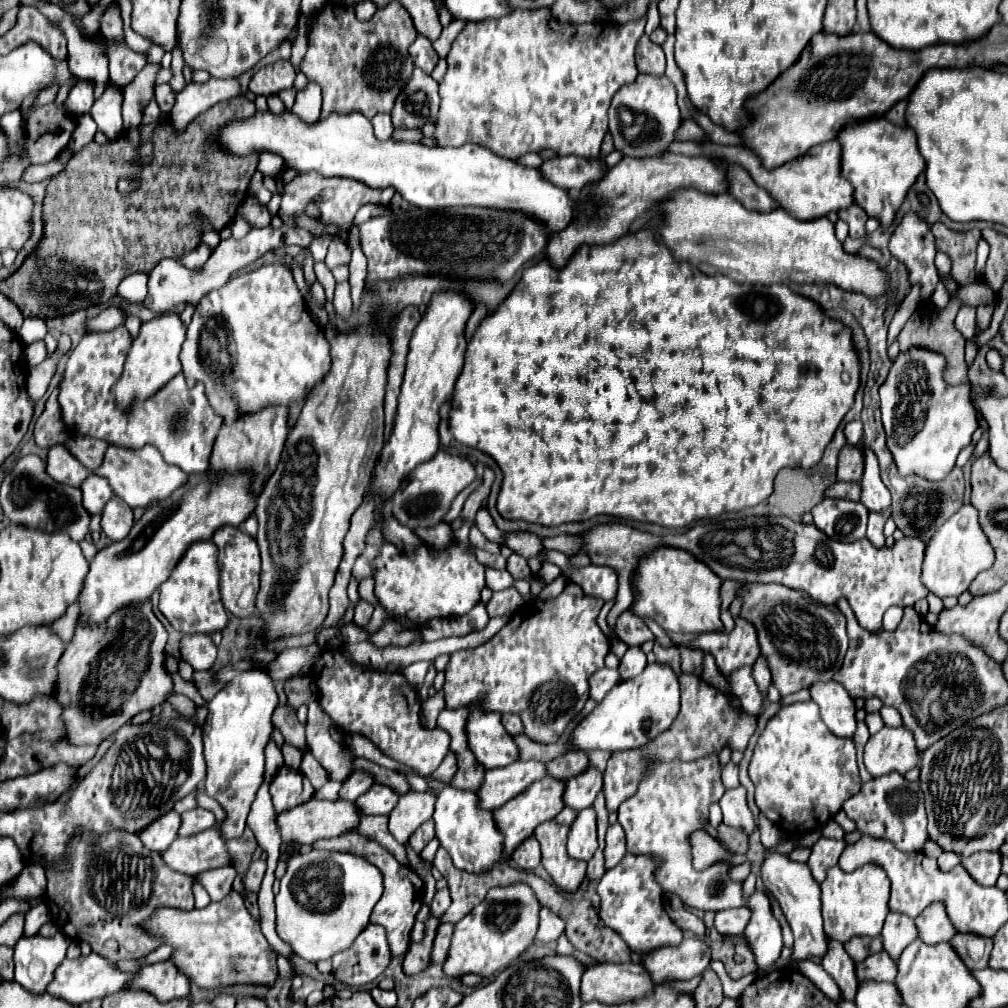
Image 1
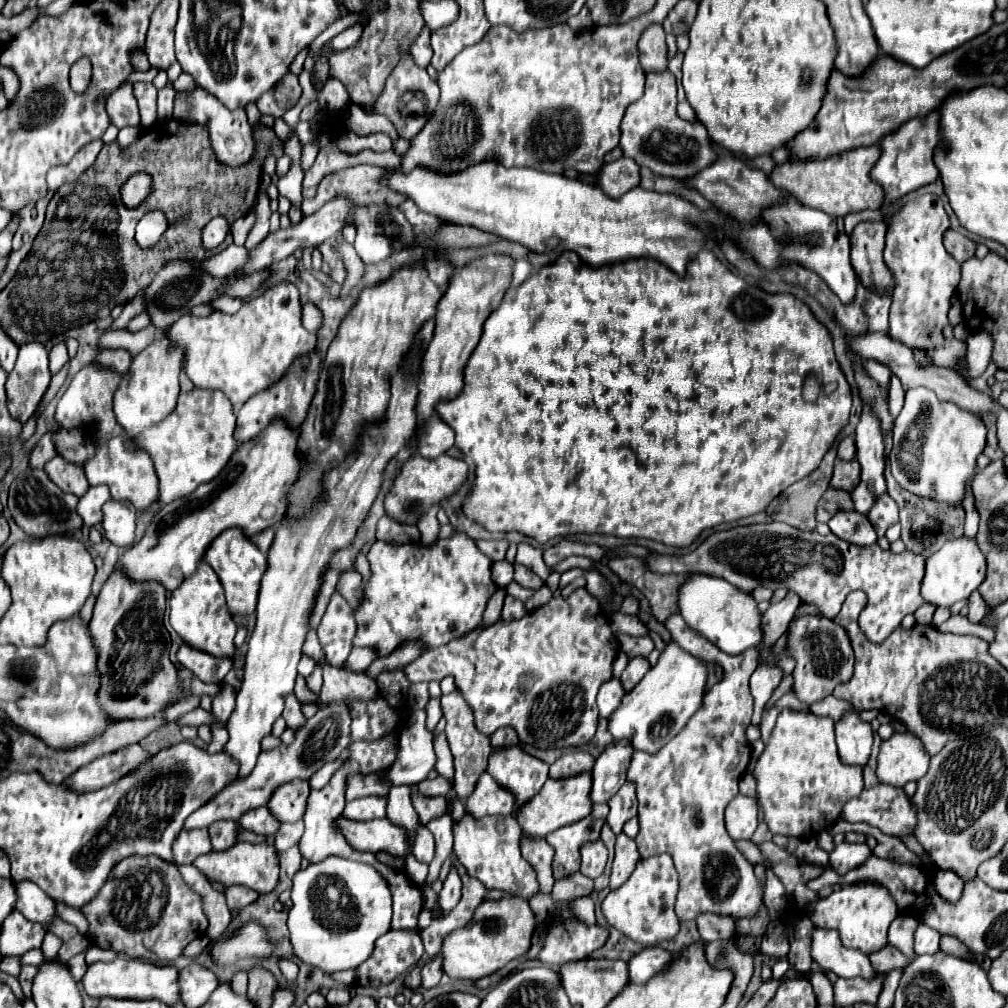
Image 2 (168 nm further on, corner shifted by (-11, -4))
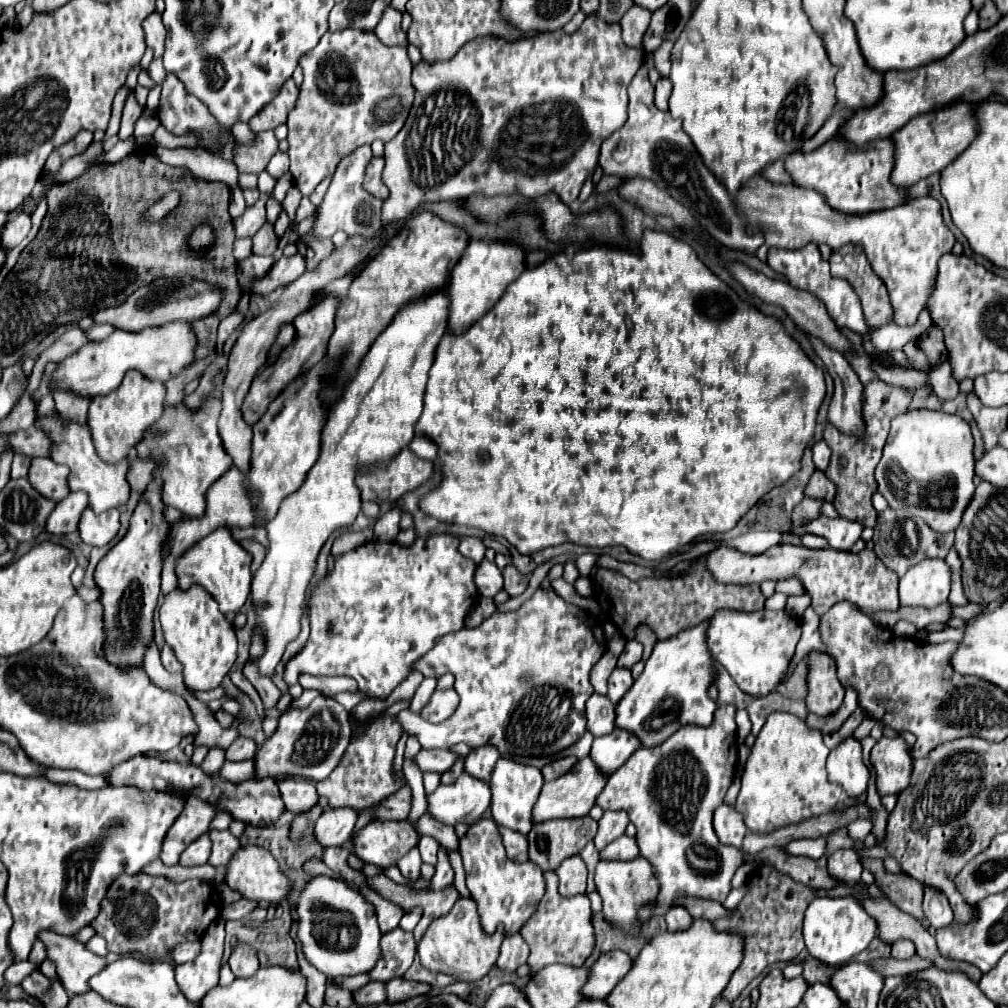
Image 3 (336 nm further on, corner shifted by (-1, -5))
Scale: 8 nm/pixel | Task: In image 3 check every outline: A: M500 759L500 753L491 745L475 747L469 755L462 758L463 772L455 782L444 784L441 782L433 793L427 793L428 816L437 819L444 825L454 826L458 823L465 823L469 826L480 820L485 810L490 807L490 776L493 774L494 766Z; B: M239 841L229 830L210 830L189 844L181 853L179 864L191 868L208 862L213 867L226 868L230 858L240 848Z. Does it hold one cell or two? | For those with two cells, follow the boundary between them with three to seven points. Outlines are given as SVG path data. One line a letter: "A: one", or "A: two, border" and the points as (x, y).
A: two, border (464, 773), (467, 772), (488, 784)
B: two, border (208, 833), (211, 841), (208, 861)

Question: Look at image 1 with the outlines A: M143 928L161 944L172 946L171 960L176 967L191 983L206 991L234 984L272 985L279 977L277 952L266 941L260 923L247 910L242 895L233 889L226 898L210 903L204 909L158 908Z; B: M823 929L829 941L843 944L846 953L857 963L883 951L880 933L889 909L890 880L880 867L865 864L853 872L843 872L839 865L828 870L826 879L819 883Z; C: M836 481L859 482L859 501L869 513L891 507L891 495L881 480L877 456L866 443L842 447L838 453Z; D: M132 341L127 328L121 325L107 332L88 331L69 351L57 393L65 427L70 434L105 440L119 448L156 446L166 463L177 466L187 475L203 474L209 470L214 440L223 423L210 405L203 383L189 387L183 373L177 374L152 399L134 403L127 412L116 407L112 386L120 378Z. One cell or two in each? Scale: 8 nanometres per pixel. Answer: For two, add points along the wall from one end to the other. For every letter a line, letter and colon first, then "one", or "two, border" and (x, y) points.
A: one
B: two, border (879, 937), (855, 936), (843, 945)
C: two, border (860, 446), (863, 458), (862, 473), (859, 481)
D: one

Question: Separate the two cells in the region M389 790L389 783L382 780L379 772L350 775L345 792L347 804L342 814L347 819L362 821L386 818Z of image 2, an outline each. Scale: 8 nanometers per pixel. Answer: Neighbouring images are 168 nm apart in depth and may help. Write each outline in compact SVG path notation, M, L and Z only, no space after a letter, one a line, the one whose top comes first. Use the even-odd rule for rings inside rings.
M379 772L371 774L352 774L346 784L345 799L349 802L366 796L387 796L390 790L388 782L382 780Z
M366 796L351 802L347 801L342 814L347 819L353 820L382 819L387 817L387 803L388 798L385 796Z

